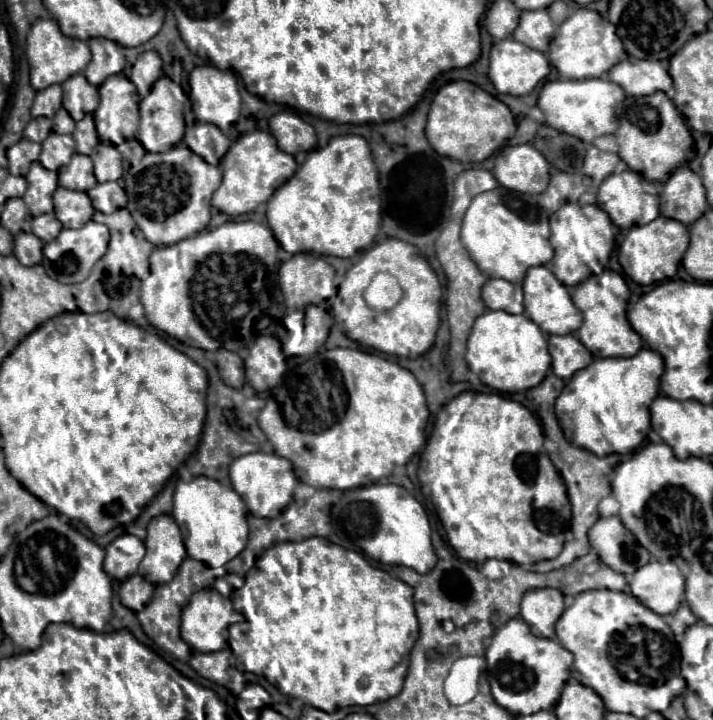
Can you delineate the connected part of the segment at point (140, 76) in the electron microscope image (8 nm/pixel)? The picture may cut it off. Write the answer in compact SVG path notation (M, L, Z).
M150 50L150 52L142 52L136 60L136 64L132 66L132 76L130 80L136 84L138 94L144 98L148 96L152 84L162 76L162 58L158 56L158 52Z

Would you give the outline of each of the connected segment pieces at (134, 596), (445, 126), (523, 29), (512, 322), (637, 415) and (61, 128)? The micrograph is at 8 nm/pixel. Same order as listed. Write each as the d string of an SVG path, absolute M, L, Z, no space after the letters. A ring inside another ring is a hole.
M134 574L134 576L130 576L128 580L122 582L118 594L120 594L120 600L126 608L140 612L150 602L150 598L154 594L154 584L150 584L140 574Z
M450 82L432 100L426 136L440 156L458 162L482 162L516 134L516 120L506 104L472 82Z
M524 10L522 20L514 32L514 40L538 52L548 52L548 44L554 38L554 32L556 26L546 10Z
M490 310L476 318L468 336L466 364L480 380L496 392L522 392L540 384L550 368L548 344L542 330L524 314L514 316L502 310Z
M650 348L632 358L598 358L576 372L556 398L556 416L566 440L596 456L636 450L650 430L650 404L658 396L662 372L664 358Z
M60 108L54 116L54 132L56 134L72 134L74 126L76 126L76 122L70 118L70 114L64 108Z

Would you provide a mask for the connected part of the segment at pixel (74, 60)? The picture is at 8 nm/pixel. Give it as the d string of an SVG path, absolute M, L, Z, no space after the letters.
M38 20L32 24L26 38L26 58L30 64L30 84L34 90L42 90L82 72L90 62L92 54L86 42L64 36L56 20Z

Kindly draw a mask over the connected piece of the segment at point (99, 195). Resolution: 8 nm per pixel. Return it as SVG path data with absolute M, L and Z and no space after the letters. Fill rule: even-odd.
M104 182L104 184L96 184L90 192L88 192L92 204L96 210L104 212L104 214L112 214L114 210L126 208L126 192L122 190L122 186L118 182Z

